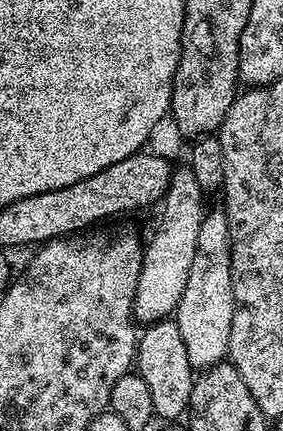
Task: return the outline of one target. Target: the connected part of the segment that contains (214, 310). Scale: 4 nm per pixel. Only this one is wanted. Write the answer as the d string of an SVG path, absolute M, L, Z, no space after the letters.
M218 206L205 213L197 235L195 257L188 273L187 286L180 296L176 319L180 335L188 349L188 362L195 370L205 370L221 364L230 351L234 291L230 265L230 231L225 207Z

